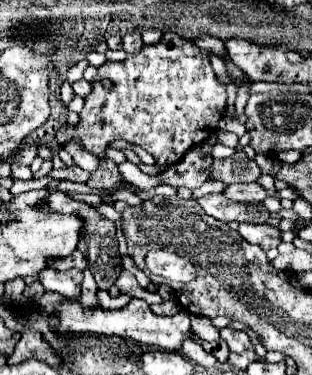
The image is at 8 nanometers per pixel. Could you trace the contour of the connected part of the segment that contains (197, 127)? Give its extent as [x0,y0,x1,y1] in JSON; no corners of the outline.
[62,32,226,190]

